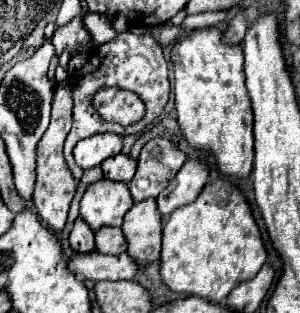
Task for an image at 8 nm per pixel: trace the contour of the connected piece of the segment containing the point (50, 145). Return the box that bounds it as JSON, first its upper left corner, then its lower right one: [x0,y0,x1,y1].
[34,80,76,232]

